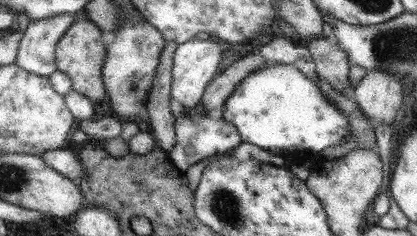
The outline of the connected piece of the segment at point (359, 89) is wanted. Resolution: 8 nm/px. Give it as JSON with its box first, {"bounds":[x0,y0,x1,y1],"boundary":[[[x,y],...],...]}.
{"bounds":[353,72,401,128],"boundary":[[[369,72],[354,87],[353,100],[373,128],[379,123],[389,126],[401,107],[401,88],[393,76]]]}

